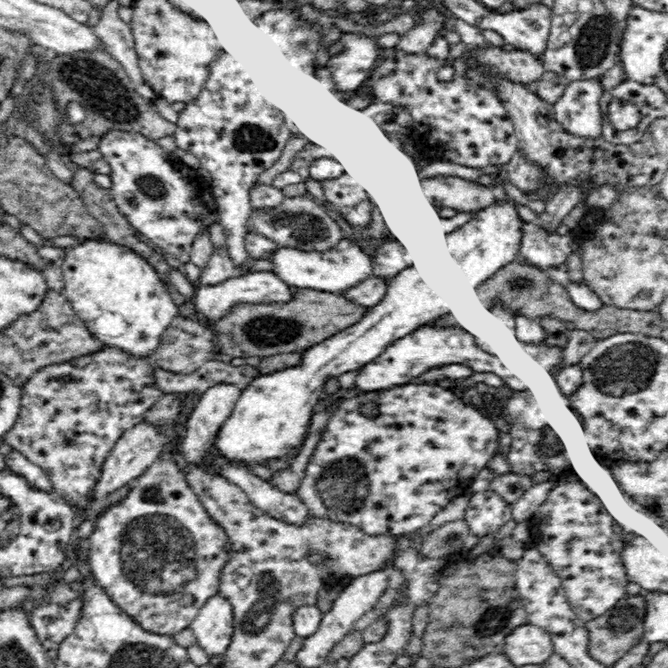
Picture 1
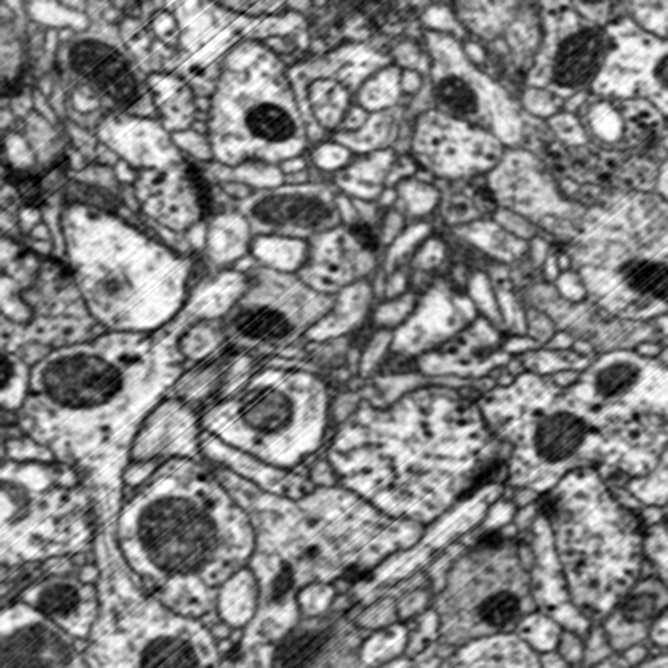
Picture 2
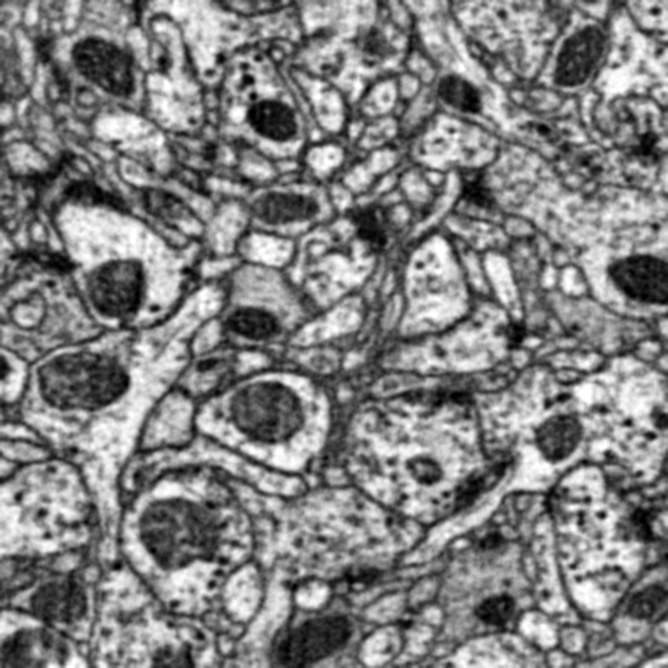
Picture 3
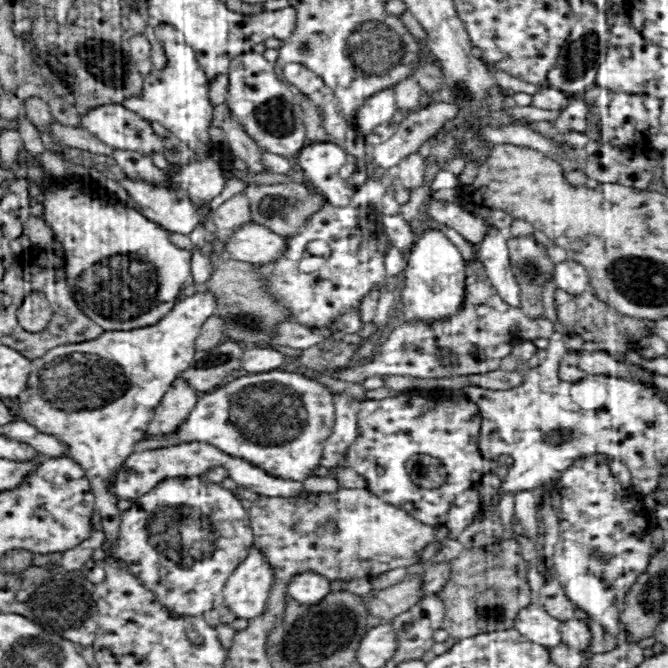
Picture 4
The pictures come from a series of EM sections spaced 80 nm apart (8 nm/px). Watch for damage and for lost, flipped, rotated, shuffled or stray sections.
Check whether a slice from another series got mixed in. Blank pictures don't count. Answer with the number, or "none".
none

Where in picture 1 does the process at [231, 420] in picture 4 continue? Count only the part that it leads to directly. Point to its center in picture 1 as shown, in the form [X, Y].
[271, 421]

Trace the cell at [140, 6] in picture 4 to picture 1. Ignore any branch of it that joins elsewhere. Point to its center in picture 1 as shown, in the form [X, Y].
[176, 51]

